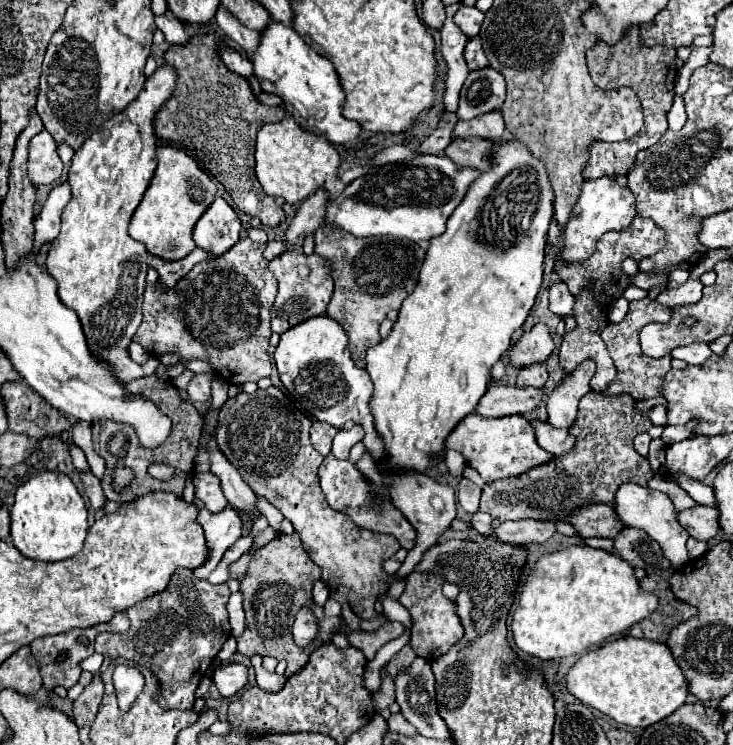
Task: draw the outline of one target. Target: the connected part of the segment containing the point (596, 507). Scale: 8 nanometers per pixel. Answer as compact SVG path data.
M588 504L570 516L570 524L580 532L582 538L616 538L624 528L614 506L610 504Z

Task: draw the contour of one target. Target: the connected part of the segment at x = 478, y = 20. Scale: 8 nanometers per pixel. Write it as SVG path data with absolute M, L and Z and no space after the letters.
M460 6L458 12L454 14L454 22L456 26L470 38L478 36L480 32L480 26L482 26L482 20L484 20L484 14L476 8L468 8L468 6Z

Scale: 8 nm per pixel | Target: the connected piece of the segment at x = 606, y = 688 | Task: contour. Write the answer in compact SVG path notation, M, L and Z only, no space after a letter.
M634 636L610 640L596 650L582 654L566 674L566 690L582 704L632 728L656 724L680 708L688 696L682 670L674 664L668 646Z

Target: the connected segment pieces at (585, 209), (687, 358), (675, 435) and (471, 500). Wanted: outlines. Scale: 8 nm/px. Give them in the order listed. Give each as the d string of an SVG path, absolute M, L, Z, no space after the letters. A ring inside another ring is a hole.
M602 176L596 180L586 180L580 192L580 198L570 214L570 220L564 228L564 250L562 250L562 258L566 262L580 262L592 256L592 252L596 250L596 242L604 232L610 230L626 230L630 228L632 220L636 218L636 206L634 206L634 194L630 192L628 186L620 186L616 182L616 178L610 176Z
M690 344L690 346L672 350L672 358L684 360L686 364L704 364L710 354L712 354L712 350L708 348L708 344Z
M690 422L690 424L684 424L684 426L666 426L660 438L662 438L662 442L664 442L664 444L682 442L682 440L686 440L686 438L690 438L690 436L692 436L694 426L696 426L696 422Z
M460 480L458 484L458 502L460 506L468 512L474 514L478 512L478 502L480 502L480 488L476 484L472 484L470 480Z

